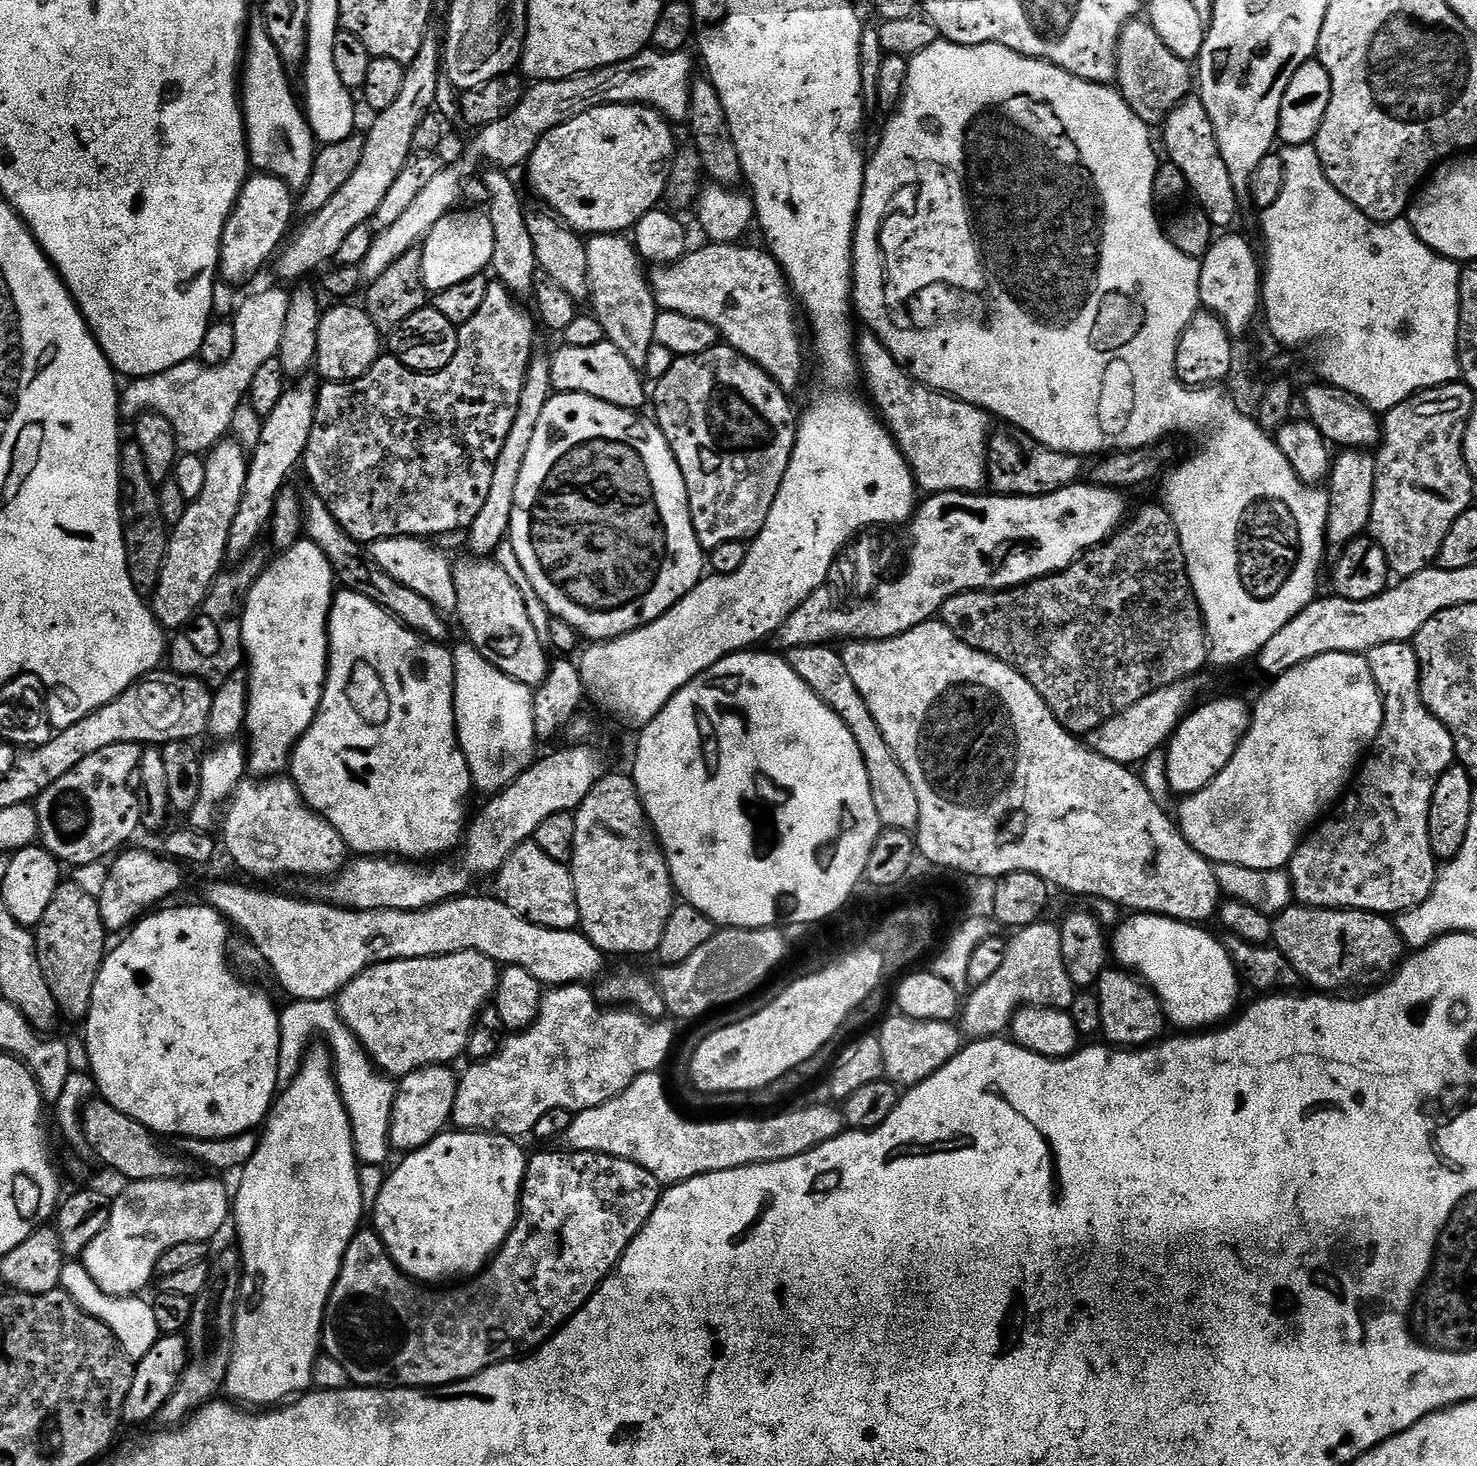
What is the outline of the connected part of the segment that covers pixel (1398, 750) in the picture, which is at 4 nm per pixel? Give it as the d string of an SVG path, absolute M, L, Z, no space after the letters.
M1390 642L1374 646L1366 655L1376 688L1384 700L1384 721L1374 750L1361 763L1354 783L1331 815L1301 840L1286 871L1292 880L1293 897L1309 908L1403 914L1426 902L1436 885L1438 861L1432 853L1428 829L1430 798L1438 778L1456 760L1456 747L1446 726L1422 702L1420 663L1415 647L1408 642Z

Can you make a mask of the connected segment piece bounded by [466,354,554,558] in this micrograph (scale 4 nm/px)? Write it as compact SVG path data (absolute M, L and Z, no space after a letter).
M533 355L528 363L526 382L522 386L522 398L518 406L518 414L514 414L514 426L510 426L510 434L502 442L502 454L498 454L494 466L494 478L490 482L490 495L482 510L478 510L478 518L474 518L472 527L467 529L467 551L477 558L491 557L505 543L510 522L514 514L514 494L518 494L518 474L522 474L522 462L526 462L526 454L530 450L530 442L534 439L534 430L538 430L538 418L542 418L542 410L546 410L546 402L553 395L550 382L552 361L547 355Z

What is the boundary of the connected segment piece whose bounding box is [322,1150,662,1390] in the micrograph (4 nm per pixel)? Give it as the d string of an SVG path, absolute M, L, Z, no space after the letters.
M563 1150L564 1152L540 1152L535 1157L534 1155L529 1159L528 1162L528 1172L524 1176L524 1190L520 1193L520 1215L516 1218L516 1225L512 1227L512 1232L508 1235L508 1240L505 1242L499 1252L496 1253L495 1256L492 1257L487 1268L484 1269L483 1272L480 1273L479 1276L469 1279L467 1281L468 1284L465 1288L456 1288L453 1292L440 1292L444 1290L429 1290L427 1287L421 1286L417 1281L411 1280L408 1275L398 1267L397 1264L392 1261L390 1258L390 1254L386 1249L384 1249L384 1244L380 1241L380 1236L375 1230L361 1230L356 1233L356 1237L352 1239L350 1242L350 1246L346 1250L346 1254L344 1255L344 1261L342 1262L342 1266L340 1267L340 1273L338 1274L338 1278L334 1282L334 1286L332 1287L332 1293L328 1296L328 1308L324 1312L324 1331L322 1333L322 1348L325 1353L329 1356L333 1356L334 1358L338 1358L338 1362L342 1362L342 1366L346 1366L346 1370L348 1371L349 1377L353 1381L359 1382L364 1386L388 1386L395 1382L400 1386L407 1386L409 1388L426 1388L426 1389L434 1389L441 1387L445 1384L456 1384L459 1380L465 1380L466 1378L470 1378L471 1376L476 1376L482 1370L486 1370L487 1368L493 1368L496 1364L503 1364L505 1360L513 1359L517 1355L520 1354L528 1354L533 1350L540 1347L541 1343L548 1339L549 1336L552 1335L553 1332L564 1327L564 1321L568 1320L573 1314L575 1314L583 1304L589 1300L591 1296L596 1292L596 1287L600 1285L600 1283L612 1273L613 1268L616 1267L617 1264L620 1263L620 1257L624 1255L624 1252L630 1246L630 1242L634 1237L641 1232L644 1228L644 1224L650 1218L650 1214L653 1210L658 1206L658 1202L660 1201L662 1195L662 1185L658 1182L658 1178L654 1178L654 1174L650 1174L650 1170L646 1170L642 1166L638 1166L634 1162L630 1162L629 1160L623 1160L622 1158L618 1158L617 1156L604 1156L600 1152L573 1152L571 1150Z

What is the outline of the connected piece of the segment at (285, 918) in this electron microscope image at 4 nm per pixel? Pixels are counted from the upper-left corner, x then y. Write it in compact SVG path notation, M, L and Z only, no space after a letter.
M220 884L217 888L209 890L206 900L221 916L230 921L235 927L237 924L237 926L248 935L245 937L247 937L252 945L262 954L264 964L267 965L267 967L272 967L272 972L276 975L276 980L280 983L281 990L289 992L289 997L291 997L292 1000L332 1000L333 998L339 997L340 991L349 982L354 978L358 978L358 974L362 974L366 969L375 964L394 962L395 960L409 960L410 958L434 958L435 956L445 956L446 954L454 954L455 952L465 952L466 950L474 950L475 952L486 954L500 966L510 964L522 966L522 970L530 970L530 974L534 974L534 978L538 978L538 982L542 986L584 984L585 982L595 981L597 977L605 971L605 953L601 952L598 946L594 946L594 942L590 942L590 938L586 938L583 932L579 930L543 928L534 922L530 922L526 918L522 918L518 914L514 914L514 910L510 910L510 906L506 906L495 895L472 895L473 894L453 896L451 900L444 900L440 904L435 904L432 908L419 908L418 910L390 910L389 908L379 908L378 910L358 910L356 912L353 908L341 908L331 902L321 902L316 898L313 898L313 900L295 900L292 896L279 896L276 892L263 892L260 888L247 888L244 884Z

